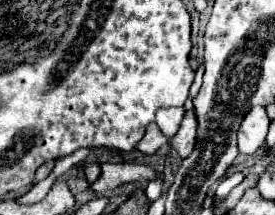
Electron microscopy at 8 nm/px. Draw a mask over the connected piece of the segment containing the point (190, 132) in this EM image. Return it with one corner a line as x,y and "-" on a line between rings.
190,109
190,111
186,111
178,133
170,139
172,145
176,147
176,151
180,153
180,157
188,157
194,151
196,133
198,133
198,119
196,119
196,113

